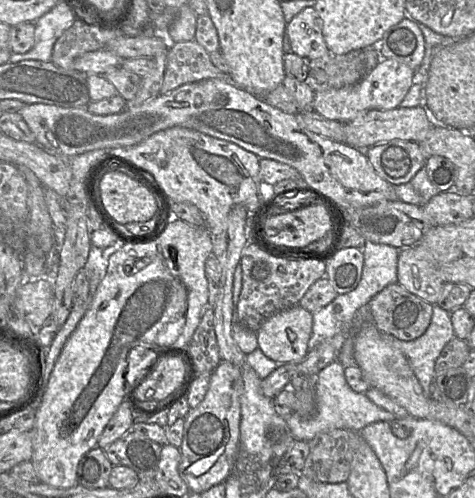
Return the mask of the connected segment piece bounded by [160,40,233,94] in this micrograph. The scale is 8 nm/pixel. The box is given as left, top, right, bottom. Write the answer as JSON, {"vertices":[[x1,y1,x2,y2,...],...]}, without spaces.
{"vertices":[[195,40,169,44,160,94,167,94,187,83,211,78,233,83,229,74,213,65,209,53]]}

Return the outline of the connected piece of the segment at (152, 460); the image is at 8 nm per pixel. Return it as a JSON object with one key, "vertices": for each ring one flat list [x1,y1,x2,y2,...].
{"vertices":[[129,431,121,438,104,448,113,466,132,468,139,479,153,479,160,459,162,445,145,435]]}

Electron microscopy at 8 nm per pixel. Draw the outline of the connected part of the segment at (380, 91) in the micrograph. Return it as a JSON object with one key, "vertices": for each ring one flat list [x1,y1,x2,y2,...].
{"vertices":[[380,59,357,83,315,93,312,110,329,120,347,123,368,110,391,110,399,107,413,83,415,71,410,67,394,59]]}

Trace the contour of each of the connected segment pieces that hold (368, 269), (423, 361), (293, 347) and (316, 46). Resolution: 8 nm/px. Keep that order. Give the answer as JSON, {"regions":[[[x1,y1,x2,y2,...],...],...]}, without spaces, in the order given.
{"regions":[[[366,241,363,247,364,264,361,279,356,288,337,295,334,306,345,310,348,335,352,333,357,311,390,284,398,282,397,264,399,250,387,244]],[[434,304,431,322,420,337,412,341,390,337,391,344,407,358,426,397,432,394,436,360,446,344,455,337,450,313]],[[299,304,276,312,256,331,262,352,278,364,300,362,309,351,313,316]],[[314,7,300,11,286,25,291,51,304,58,318,59,331,54,325,43,318,14]]]}

